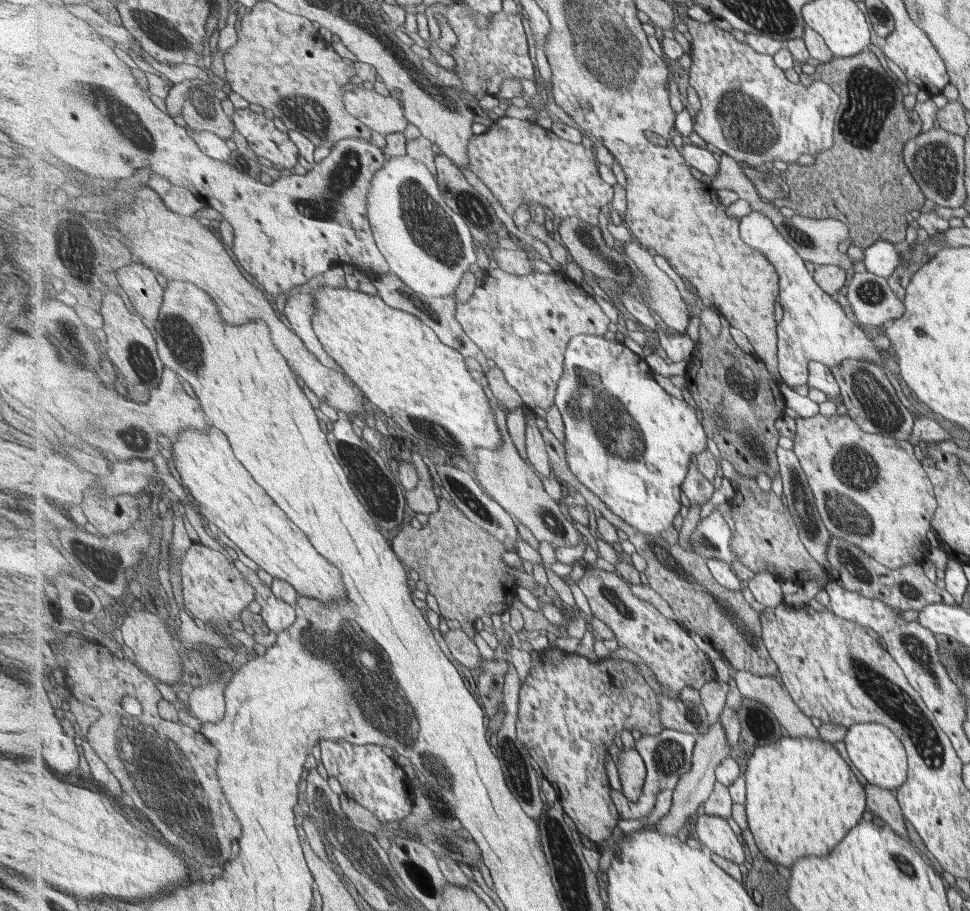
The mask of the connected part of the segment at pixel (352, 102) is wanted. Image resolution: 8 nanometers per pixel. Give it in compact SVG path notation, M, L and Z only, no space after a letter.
M371 85L349 88L346 104L354 116L384 136L404 132L410 126L402 102L396 97L383 97Z

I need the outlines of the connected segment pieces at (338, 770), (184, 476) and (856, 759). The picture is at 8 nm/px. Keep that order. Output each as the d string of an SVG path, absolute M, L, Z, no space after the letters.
M322 740L321 754L326 770L342 784L344 792L369 808L382 821L402 820L414 810L414 794L410 790L410 778L378 744L359 745L350 740Z
M214 426L206 432L184 430L180 432L180 440L174 444L173 451L175 460L171 465L189 495L197 501L198 512L204 520L216 524L249 558L273 577L290 581L302 598L314 596L315 599L326 600L326 603L334 603L334 599L348 599L350 590L346 588L342 570L316 548L304 529L288 516L288 512L269 495L268 490L255 480L249 468L236 458L234 448L222 430Z
M872 722L852 725L846 732L845 742L853 764L868 782L883 789L901 787L908 778L908 753L904 742L886 725Z

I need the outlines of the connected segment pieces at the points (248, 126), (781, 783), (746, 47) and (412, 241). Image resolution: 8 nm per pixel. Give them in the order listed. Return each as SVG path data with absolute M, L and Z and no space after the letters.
M252 108L238 109L232 116L239 132L258 156L269 159L288 172L298 166L301 150L289 132L282 132L274 119Z
M782 737L774 745L758 747L747 766L749 827L759 849L774 864L792 869L802 858L829 856L861 824L864 812L869 808L866 786L832 741L818 737Z
M682 15L683 28L693 36L691 55L693 64L690 68L691 86L698 92L701 109L695 113L694 130L713 150L751 163L783 160L786 164L796 165L799 156L816 154L818 150L834 148L834 128L836 118L843 104L842 95L832 85L822 80L813 81L809 86L788 80L784 69L780 68L774 55L758 52L745 41L736 40L734 33L716 27L713 21L699 22L687 15Z
M396 155L376 172L368 193L376 240L394 271L426 298L456 295L472 263L478 262L469 221L452 210L434 172L412 156Z

